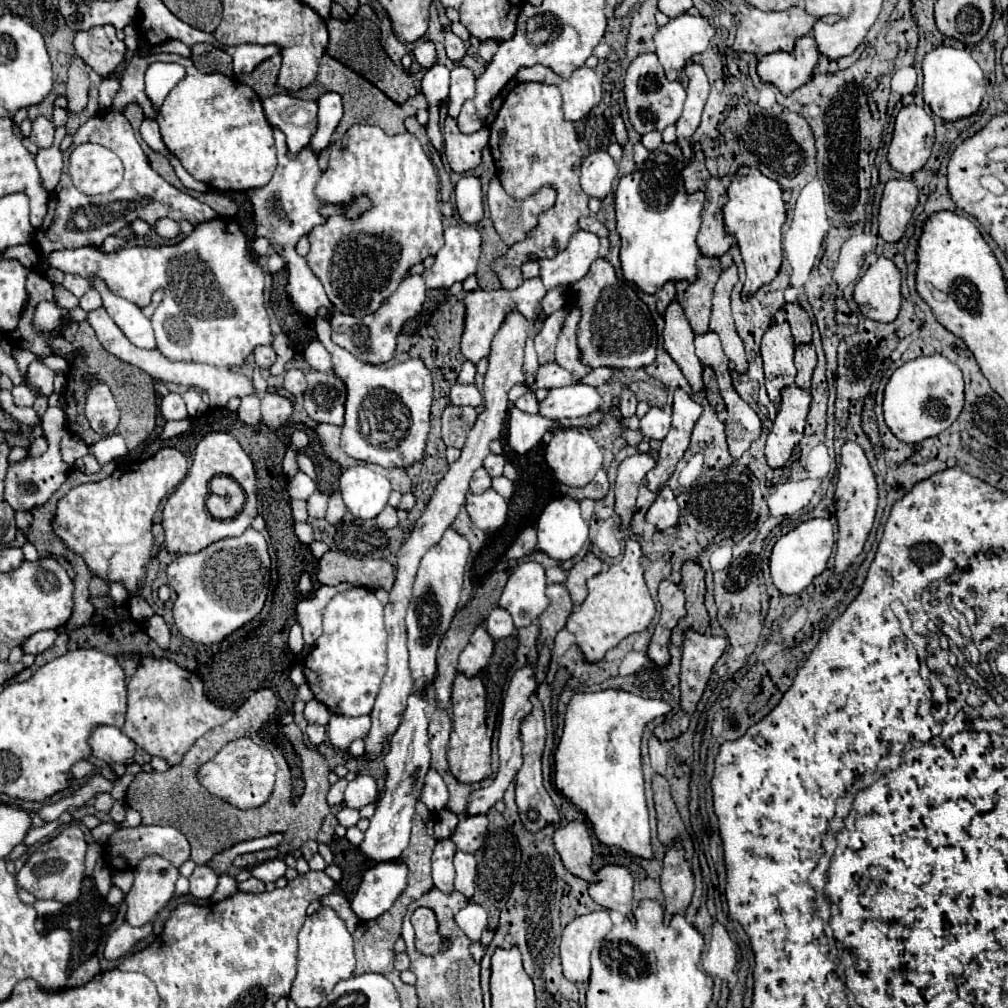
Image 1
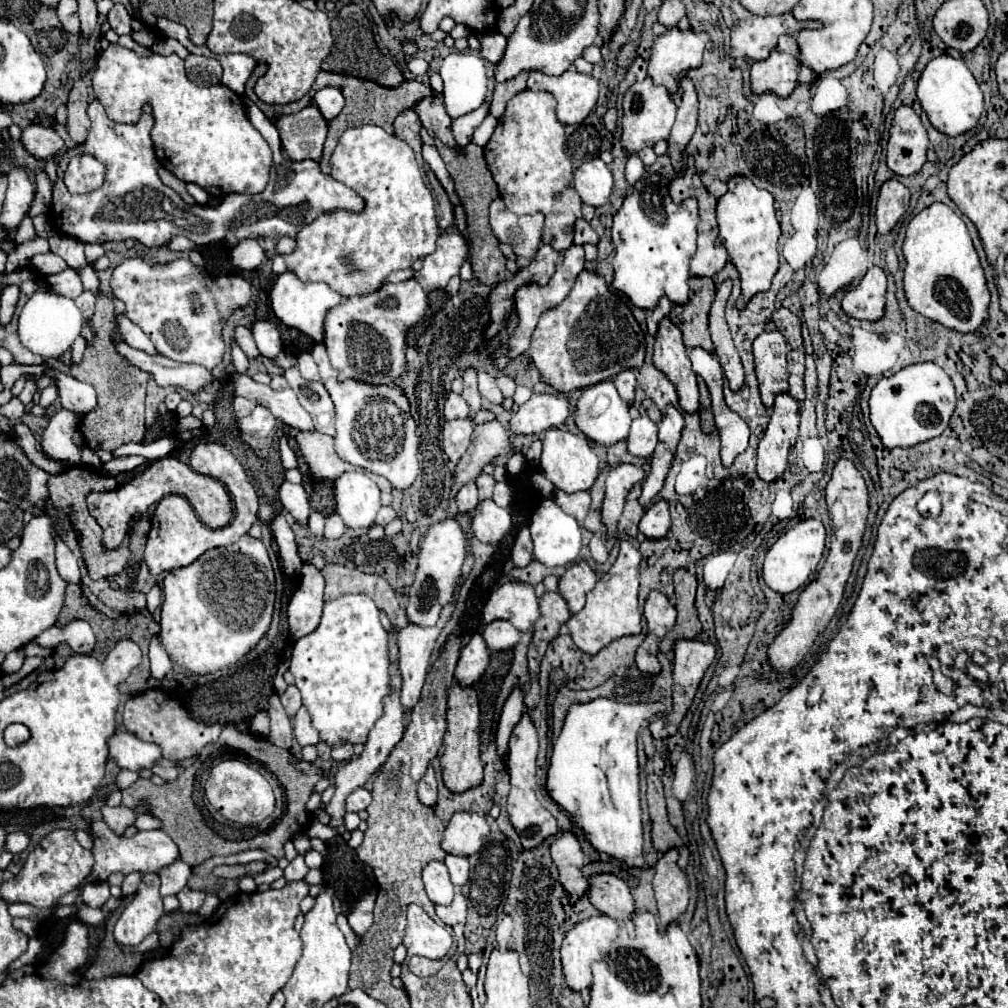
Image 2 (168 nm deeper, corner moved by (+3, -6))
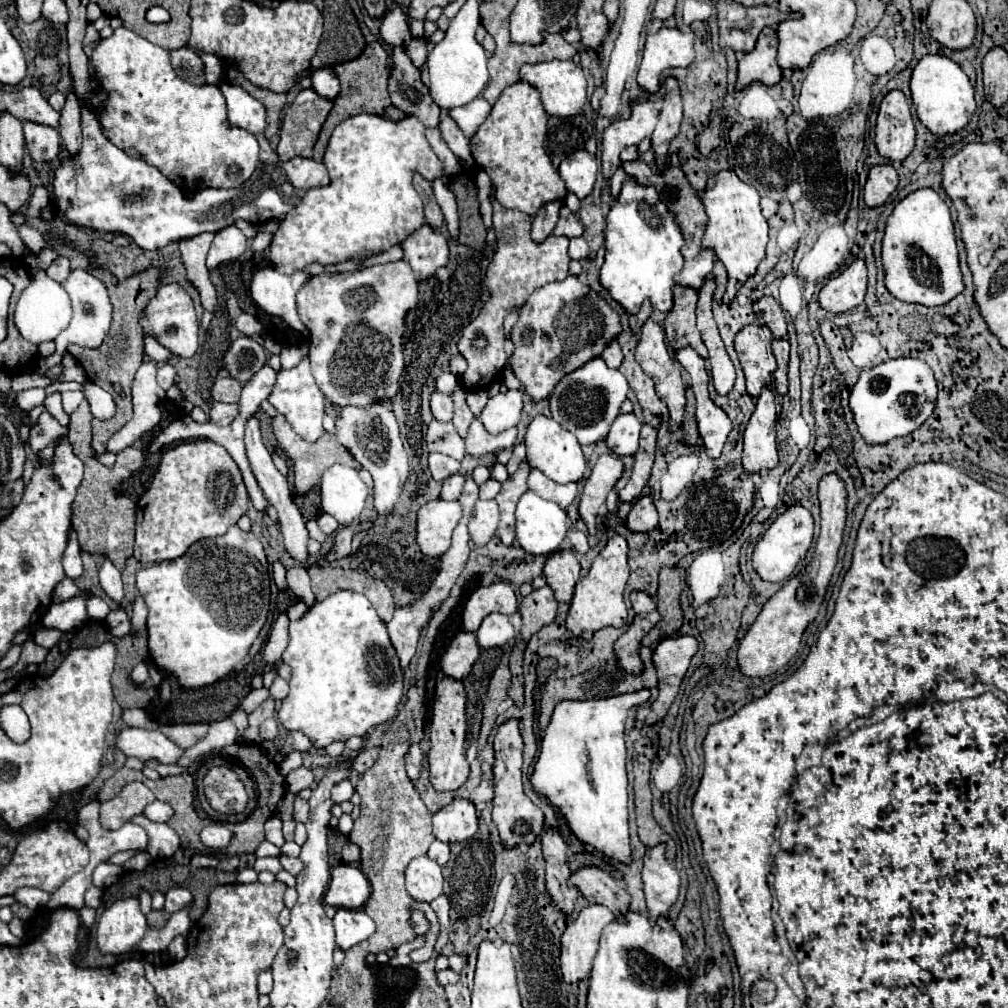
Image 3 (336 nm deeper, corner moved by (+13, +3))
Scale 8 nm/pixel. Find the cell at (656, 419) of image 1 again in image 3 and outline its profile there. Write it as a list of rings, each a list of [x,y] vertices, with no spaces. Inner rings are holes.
[[[631,412],[631,414],[619,414],[605,438],[607,446],[611,452],[619,456],[635,454],[639,448],[639,432],[641,432],[641,420]]]

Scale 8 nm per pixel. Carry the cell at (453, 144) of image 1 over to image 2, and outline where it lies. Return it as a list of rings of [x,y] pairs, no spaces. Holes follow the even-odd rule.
[[[425,97],[419,99],[413,105],[413,111],[419,115],[425,129],[429,129],[431,135],[441,139],[447,147],[457,147],[453,135],[451,135],[451,117],[445,111],[441,97]]]

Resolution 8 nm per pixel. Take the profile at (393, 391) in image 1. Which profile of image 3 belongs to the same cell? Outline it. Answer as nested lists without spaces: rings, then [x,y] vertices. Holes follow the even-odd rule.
[[[375,400],[371,406],[341,406],[335,416],[335,438],[345,446],[357,462],[373,476],[373,498],[379,514],[389,514],[401,494],[401,488],[409,476],[409,458],[403,448],[395,412],[387,400]]]

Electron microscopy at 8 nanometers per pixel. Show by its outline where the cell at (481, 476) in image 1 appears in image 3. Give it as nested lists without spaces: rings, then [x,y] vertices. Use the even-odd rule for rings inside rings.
[[[453,474],[447,480],[443,480],[441,498],[443,500],[457,500],[459,494],[461,494],[461,490],[463,490],[463,482],[465,482],[463,474]]]

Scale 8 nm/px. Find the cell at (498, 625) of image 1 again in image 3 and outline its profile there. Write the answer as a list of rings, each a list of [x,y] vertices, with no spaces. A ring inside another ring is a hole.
[[[489,614],[477,630],[477,642],[481,648],[503,646],[511,642],[513,636],[513,626],[509,624],[509,618],[505,614]]]

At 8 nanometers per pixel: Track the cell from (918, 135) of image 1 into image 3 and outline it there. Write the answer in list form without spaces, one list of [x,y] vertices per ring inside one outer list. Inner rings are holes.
[[[889,92],[879,108],[875,146],[879,154],[891,162],[905,160],[915,148],[915,124],[911,118],[911,108],[903,92]]]

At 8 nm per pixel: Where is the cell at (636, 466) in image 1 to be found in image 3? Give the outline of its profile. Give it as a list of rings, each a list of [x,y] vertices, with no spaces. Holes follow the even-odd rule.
[[[603,454],[593,466],[591,476],[585,482],[581,502],[579,502],[579,514],[591,534],[595,532],[597,512],[605,504],[607,494],[617,484],[621,474],[623,474],[623,462],[617,454]]]

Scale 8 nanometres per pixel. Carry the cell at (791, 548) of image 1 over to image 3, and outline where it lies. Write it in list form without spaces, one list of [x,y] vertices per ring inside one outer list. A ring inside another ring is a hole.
[[[801,504],[791,506],[787,512],[783,512],[769,526],[769,530],[757,542],[757,546],[753,550],[753,568],[767,582],[783,582],[793,574],[797,562],[801,558],[805,558],[811,542],[813,542],[813,516],[811,516],[811,512],[805,510]]]

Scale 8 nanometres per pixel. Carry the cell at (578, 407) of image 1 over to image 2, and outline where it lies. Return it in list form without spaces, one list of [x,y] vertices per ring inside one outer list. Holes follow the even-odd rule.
[[[539,393],[511,413],[509,429],[515,435],[535,435],[551,427],[561,427],[569,417],[569,403],[563,395]]]

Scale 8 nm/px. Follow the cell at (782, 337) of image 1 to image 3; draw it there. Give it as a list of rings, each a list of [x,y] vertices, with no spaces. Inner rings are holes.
[[[749,324],[735,336],[735,350],[747,378],[747,392],[753,398],[759,396],[763,386],[771,386],[773,372],[777,370],[771,342],[771,330],[759,324]]]

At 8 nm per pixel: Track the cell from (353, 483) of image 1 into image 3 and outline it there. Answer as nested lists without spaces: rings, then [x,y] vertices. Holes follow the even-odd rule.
[[[333,464],[321,476],[321,508],[339,524],[349,526],[365,508],[369,488],[355,468]]]

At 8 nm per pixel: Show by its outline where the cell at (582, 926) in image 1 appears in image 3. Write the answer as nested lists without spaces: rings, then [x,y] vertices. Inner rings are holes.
[[[587,906],[561,934],[561,972],[565,982],[577,984],[591,972],[591,962],[599,946],[601,930],[613,922],[613,914],[605,906]]]

